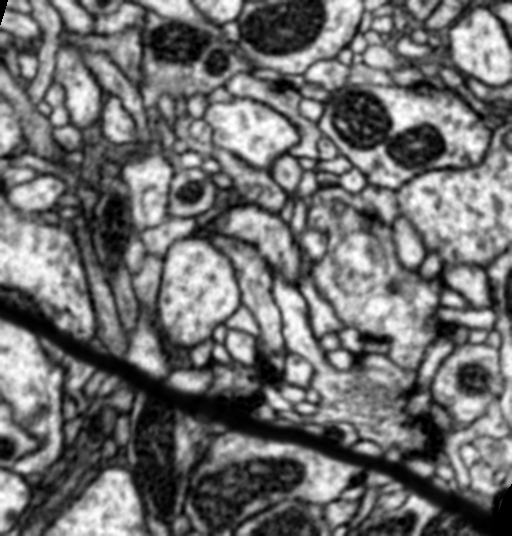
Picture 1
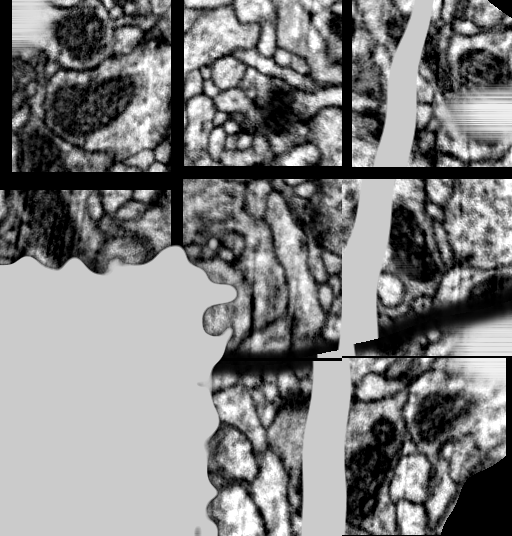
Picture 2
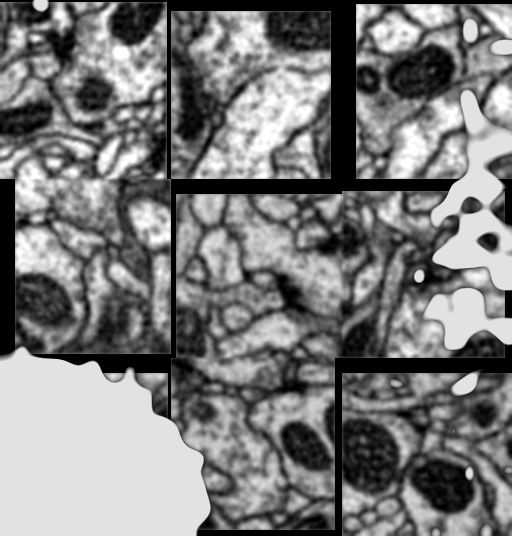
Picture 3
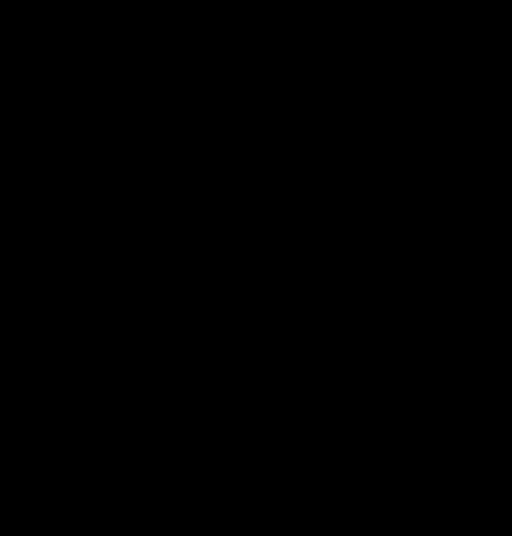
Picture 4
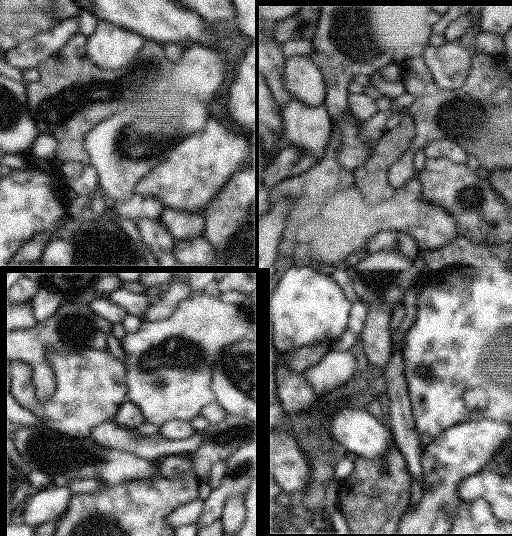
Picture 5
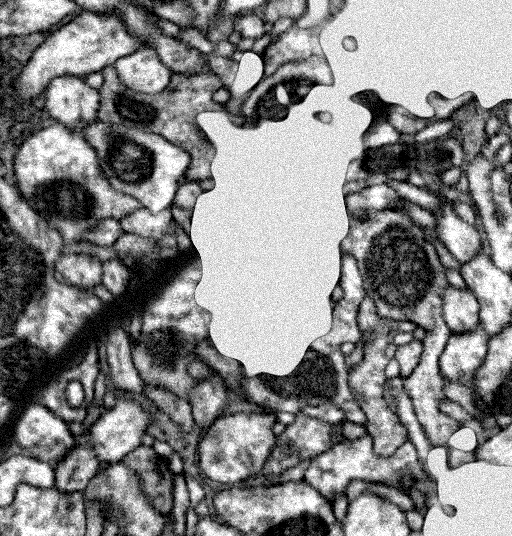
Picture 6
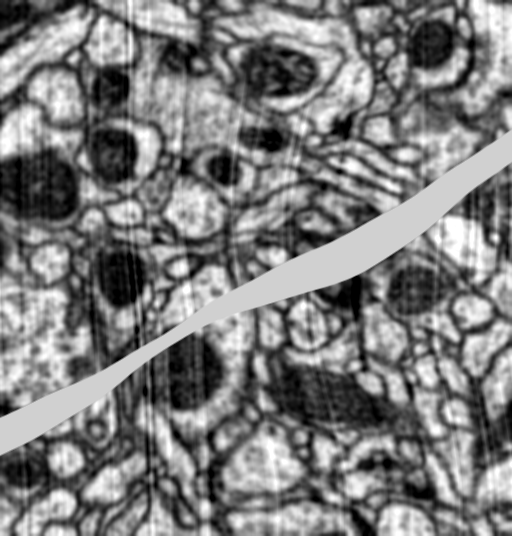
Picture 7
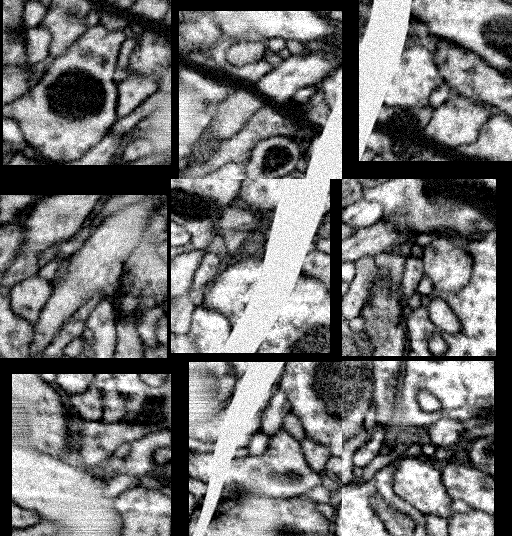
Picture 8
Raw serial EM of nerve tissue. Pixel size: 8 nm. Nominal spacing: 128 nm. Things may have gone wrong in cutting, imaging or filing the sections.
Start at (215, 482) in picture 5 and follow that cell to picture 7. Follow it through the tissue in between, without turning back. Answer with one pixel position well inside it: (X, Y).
(271, 180)

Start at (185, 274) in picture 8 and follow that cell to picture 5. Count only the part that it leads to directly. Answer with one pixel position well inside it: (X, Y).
(234, 514)

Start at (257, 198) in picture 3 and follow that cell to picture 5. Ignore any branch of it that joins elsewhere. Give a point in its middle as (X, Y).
(365, 108)

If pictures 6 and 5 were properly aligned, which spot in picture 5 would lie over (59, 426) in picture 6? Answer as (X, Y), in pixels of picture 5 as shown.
(444, 442)

